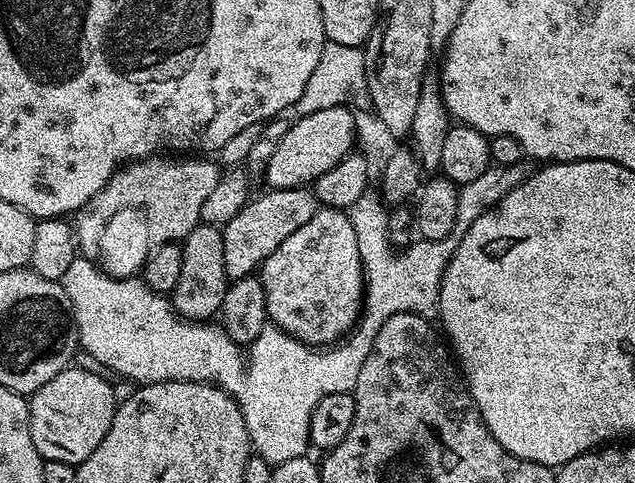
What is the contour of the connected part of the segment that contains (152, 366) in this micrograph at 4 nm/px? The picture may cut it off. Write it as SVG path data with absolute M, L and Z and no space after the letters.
M524 162L516 163L515 165L503 165L502 167L490 165L483 173L479 173L479 177L475 177L475 181L467 181L460 184L457 196L459 197L459 209L457 210L457 223L453 226L453 234L448 235L445 239L422 239L418 238L406 247L404 250L391 249L388 241L388 217L389 211L386 204L383 202L380 194L376 190L370 189L365 192L363 197L359 197L359 201L355 201L353 207L348 208L347 214L351 225L355 229L355 241L359 241L359 257L361 258L361 271L365 275L365 298L363 300L363 314L355 328L355 330L348 336L347 341L338 341L332 345L326 346L324 349L311 347L307 343L301 343L295 337L286 335L279 327L266 325L259 333L259 337L254 343L248 344L247 351L249 356L246 357L243 352L242 344L235 342L229 336L225 328L213 321L206 321L203 323L193 323L189 319L183 319L176 311L173 310L172 302L166 296L160 295L158 291L153 291L144 281L137 277L118 277L109 275L107 272L101 270L92 260L78 257L71 261L70 267L67 268L67 273L60 279L60 284L64 287L67 297L71 301L71 309L75 317L75 325L77 326L77 341L80 350L84 354L95 357L95 361L101 363L102 368L106 372L114 371L117 375L122 375L125 379L130 379L133 385L144 385L146 383L211 383L214 387L219 387L230 395L233 400L239 405L239 409L243 413L243 421L247 425L247 433L249 434L249 446L252 454L256 458L267 461L270 465L278 465L283 462L291 461L292 458L299 458L304 456L310 450L311 444L309 441L309 430L311 429L311 413L315 409L315 405L319 405L319 401L323 401L323 397L327 397L331 393L350 393L353 386L357 383L359 377L359 369L361 362L367 357L367 353L371 353L371 345L375 341L375 337L379 333L379 329L383 325L383 321L387 321L387 317L391 317L400 311L409 311L412 315L422 315L423 318L433 321L438 318L437 306L439 305L439 289L443 281L443 273L447 269L447 265L451 261L451 257L457 248L458 237L473 222L476 221L487 209L494 207L497 202L503 198L511 189L518 187L525 178L527 178L526 164Z

